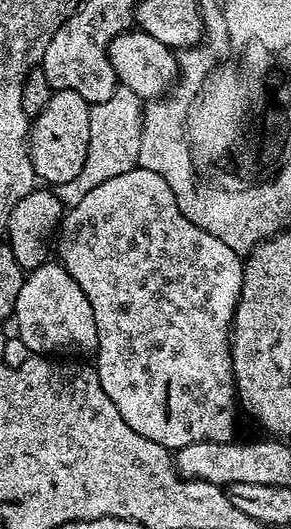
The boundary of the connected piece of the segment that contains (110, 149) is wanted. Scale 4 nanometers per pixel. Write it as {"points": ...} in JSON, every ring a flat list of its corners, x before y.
{"points":[[121,86,115,88,112,98,93,105,90,110,88,150,80,174,72,182,57,185,56,191,64,206,77,206,84,194,89,194,100,182,128,174,128,170,139,167,140,138,142,137,142,114,144,101,132,90]]}

